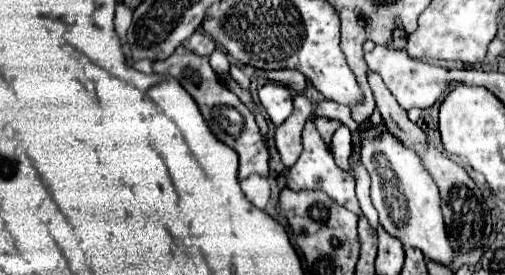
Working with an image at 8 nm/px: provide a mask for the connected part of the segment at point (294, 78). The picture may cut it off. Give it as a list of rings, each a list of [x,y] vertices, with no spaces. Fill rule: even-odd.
[[[283,69],[283,71],[273,71],[273,73],[261,73],[261,71],[255,71],[257,77],[269,77],[273,81],[279,81],[283,83],[285,87],[293,89],[295,93],[303,93],[305,87],[307,87],[307,79],[297,73],[297,71],[291,71],[291,69]]]

